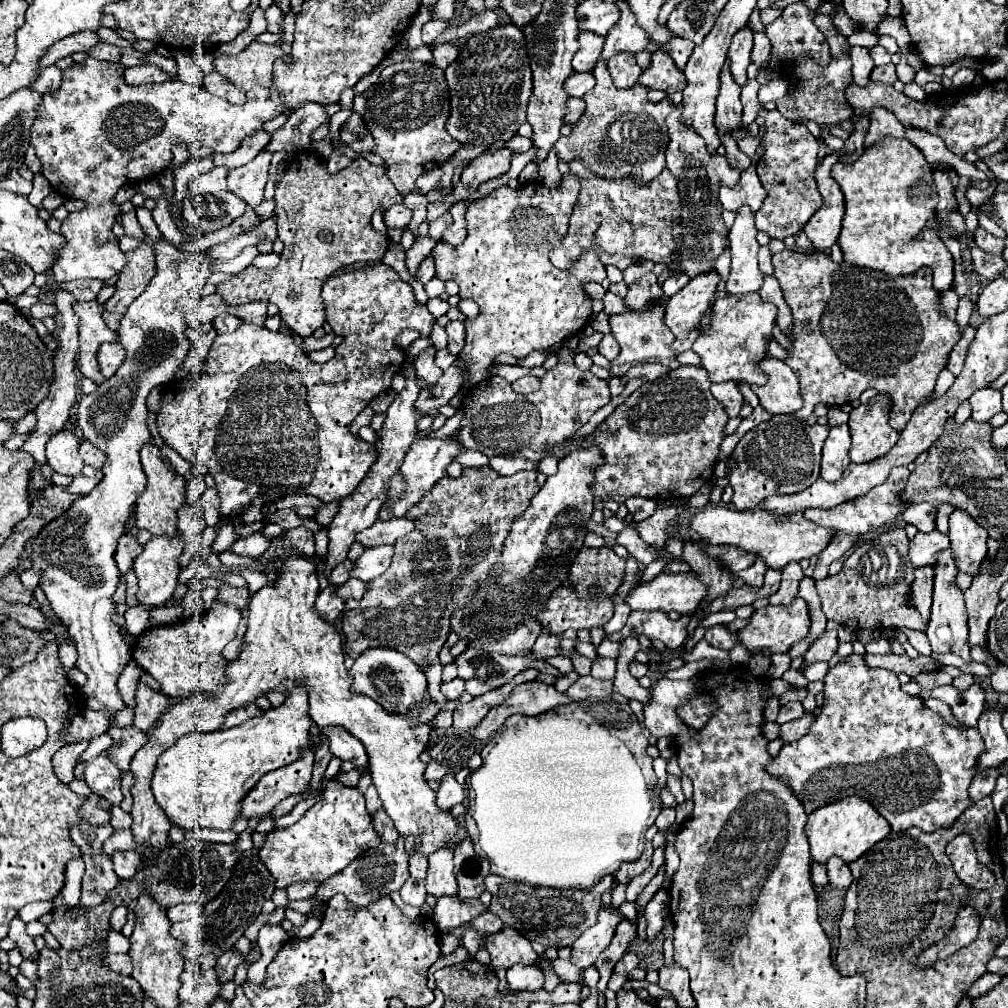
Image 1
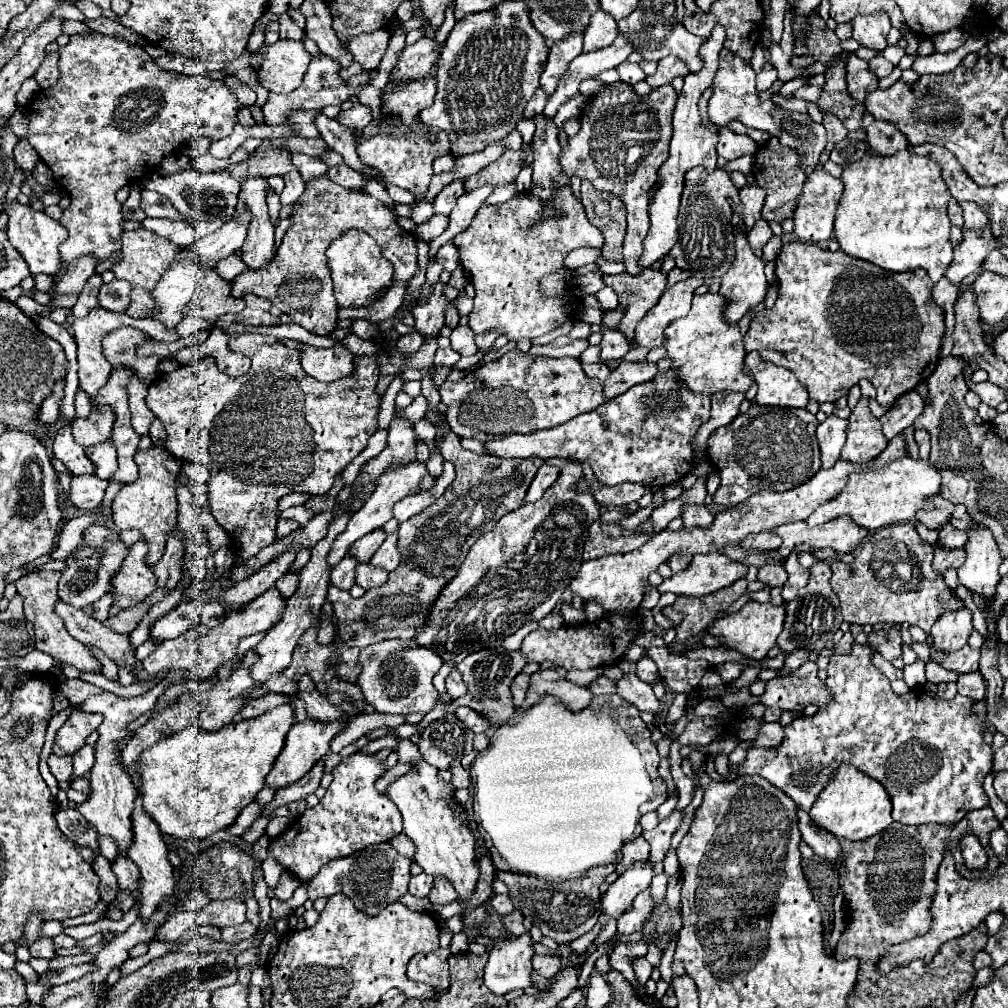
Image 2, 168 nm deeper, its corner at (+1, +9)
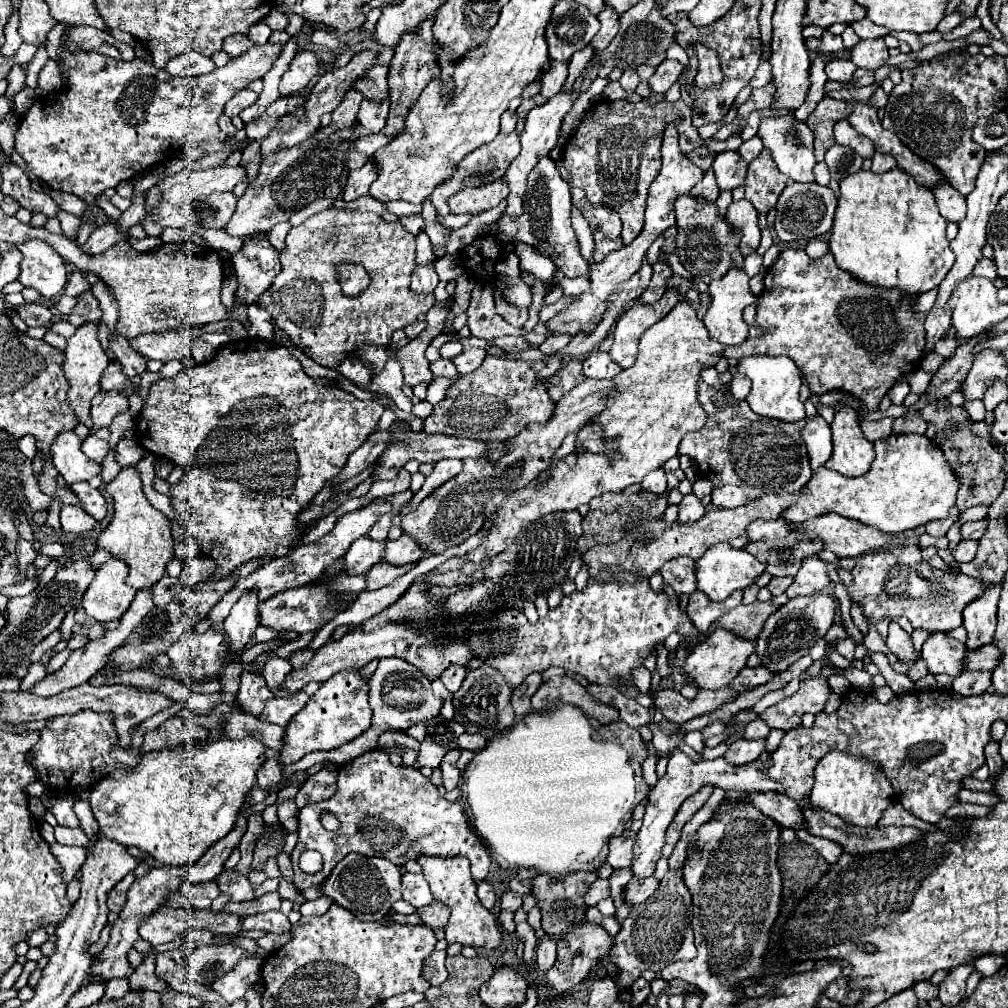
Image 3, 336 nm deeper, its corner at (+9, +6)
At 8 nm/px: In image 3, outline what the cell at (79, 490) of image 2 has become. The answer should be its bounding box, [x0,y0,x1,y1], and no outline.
[70,481,108,521]

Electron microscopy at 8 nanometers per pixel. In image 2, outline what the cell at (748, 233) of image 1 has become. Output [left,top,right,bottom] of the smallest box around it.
[720,226,768,322]

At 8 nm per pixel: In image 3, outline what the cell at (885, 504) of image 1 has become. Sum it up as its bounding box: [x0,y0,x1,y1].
[782,433,960,533]

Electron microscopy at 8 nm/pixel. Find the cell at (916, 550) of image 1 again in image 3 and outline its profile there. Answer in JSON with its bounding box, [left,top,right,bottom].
[962,519,988,539]

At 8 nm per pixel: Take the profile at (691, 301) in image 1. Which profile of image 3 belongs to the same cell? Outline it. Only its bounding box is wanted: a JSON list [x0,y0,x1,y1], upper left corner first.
[608,289,678,369]

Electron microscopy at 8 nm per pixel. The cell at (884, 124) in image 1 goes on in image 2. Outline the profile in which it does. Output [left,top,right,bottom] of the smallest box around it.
[866,120,908,156]

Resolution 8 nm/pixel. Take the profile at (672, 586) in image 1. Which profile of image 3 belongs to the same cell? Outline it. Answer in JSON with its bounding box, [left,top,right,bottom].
[696,541,766,601]

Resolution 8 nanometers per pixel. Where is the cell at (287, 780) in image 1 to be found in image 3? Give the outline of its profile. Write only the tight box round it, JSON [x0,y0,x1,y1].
[280,669,372,765]

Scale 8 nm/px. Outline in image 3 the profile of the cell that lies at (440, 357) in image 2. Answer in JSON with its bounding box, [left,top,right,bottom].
[430,359,458,379]

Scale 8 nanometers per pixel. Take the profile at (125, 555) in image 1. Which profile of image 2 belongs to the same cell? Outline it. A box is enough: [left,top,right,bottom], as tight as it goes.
[58,524,128,608]

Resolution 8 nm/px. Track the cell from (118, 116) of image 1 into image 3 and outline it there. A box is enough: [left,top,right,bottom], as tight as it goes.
[16,43,284,225]

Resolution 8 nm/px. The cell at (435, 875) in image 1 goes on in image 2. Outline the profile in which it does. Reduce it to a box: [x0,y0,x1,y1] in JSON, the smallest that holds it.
[428,876,458,904]

